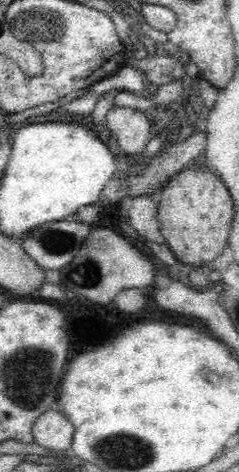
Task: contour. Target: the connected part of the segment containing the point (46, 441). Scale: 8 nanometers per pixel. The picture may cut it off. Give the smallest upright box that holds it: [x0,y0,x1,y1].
[32,407,73,451]

